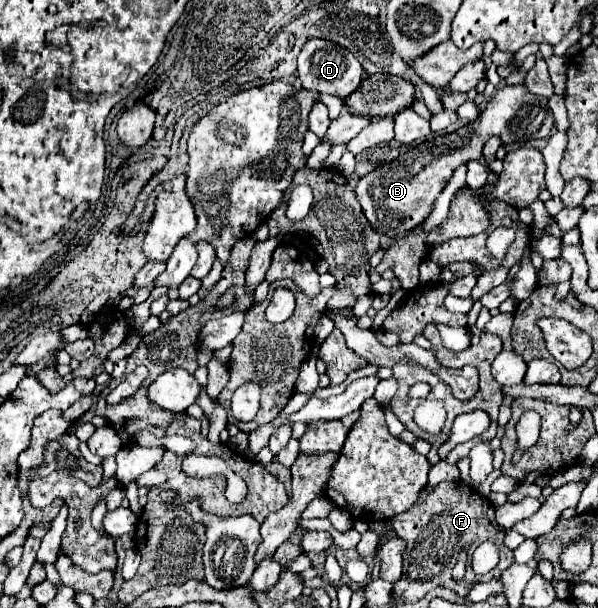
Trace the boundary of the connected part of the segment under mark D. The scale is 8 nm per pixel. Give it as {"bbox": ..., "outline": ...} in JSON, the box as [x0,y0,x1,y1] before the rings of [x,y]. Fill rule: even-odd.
{"bbox":[298,38,364,100],"outline":[[[312,38],[304,44],[304,48],[298,56],[298,78],[302,80],[302,86],[306,90],[326,92],[326,94],[332,94],[332,96],[338,96],[344,100],[360,86],[362,74],[364,74],[364,68],[354,58],[354,54],[330,40]]]}

